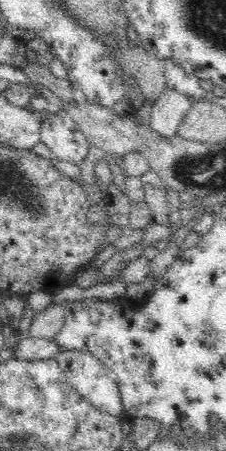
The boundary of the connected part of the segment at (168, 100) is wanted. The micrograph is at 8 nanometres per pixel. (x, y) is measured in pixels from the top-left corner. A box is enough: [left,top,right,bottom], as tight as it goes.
[147,87,192,137]

